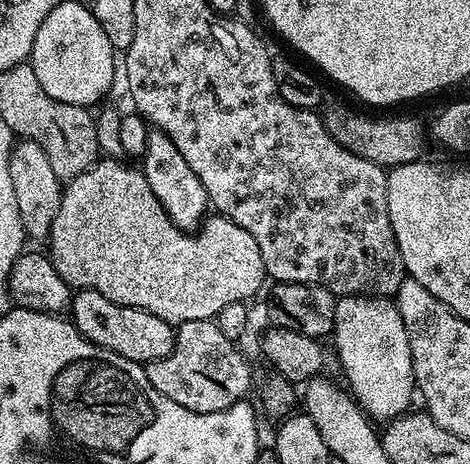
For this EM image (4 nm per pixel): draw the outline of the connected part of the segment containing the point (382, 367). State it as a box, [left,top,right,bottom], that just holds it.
[330,295,417,423]

